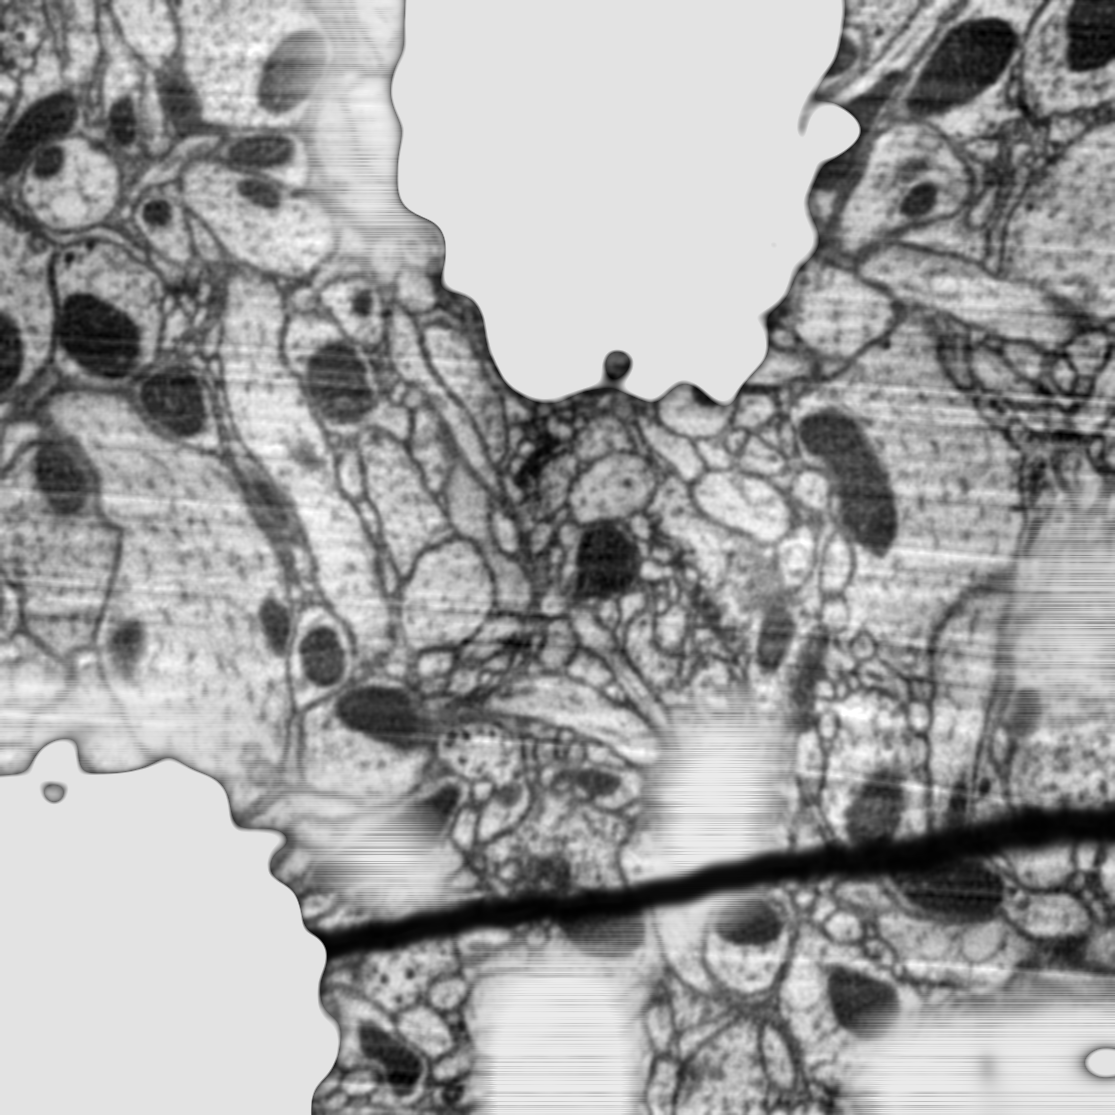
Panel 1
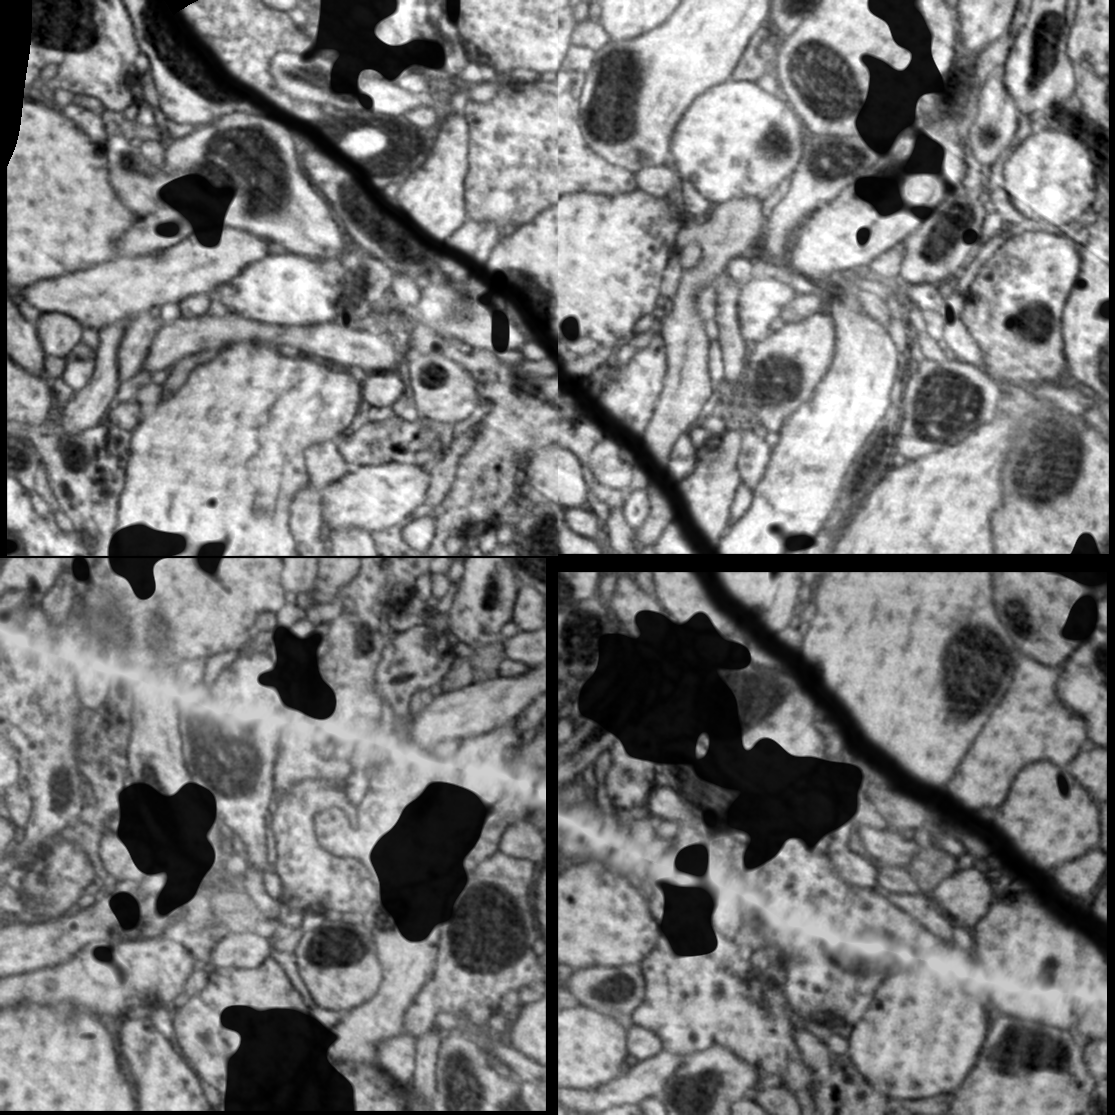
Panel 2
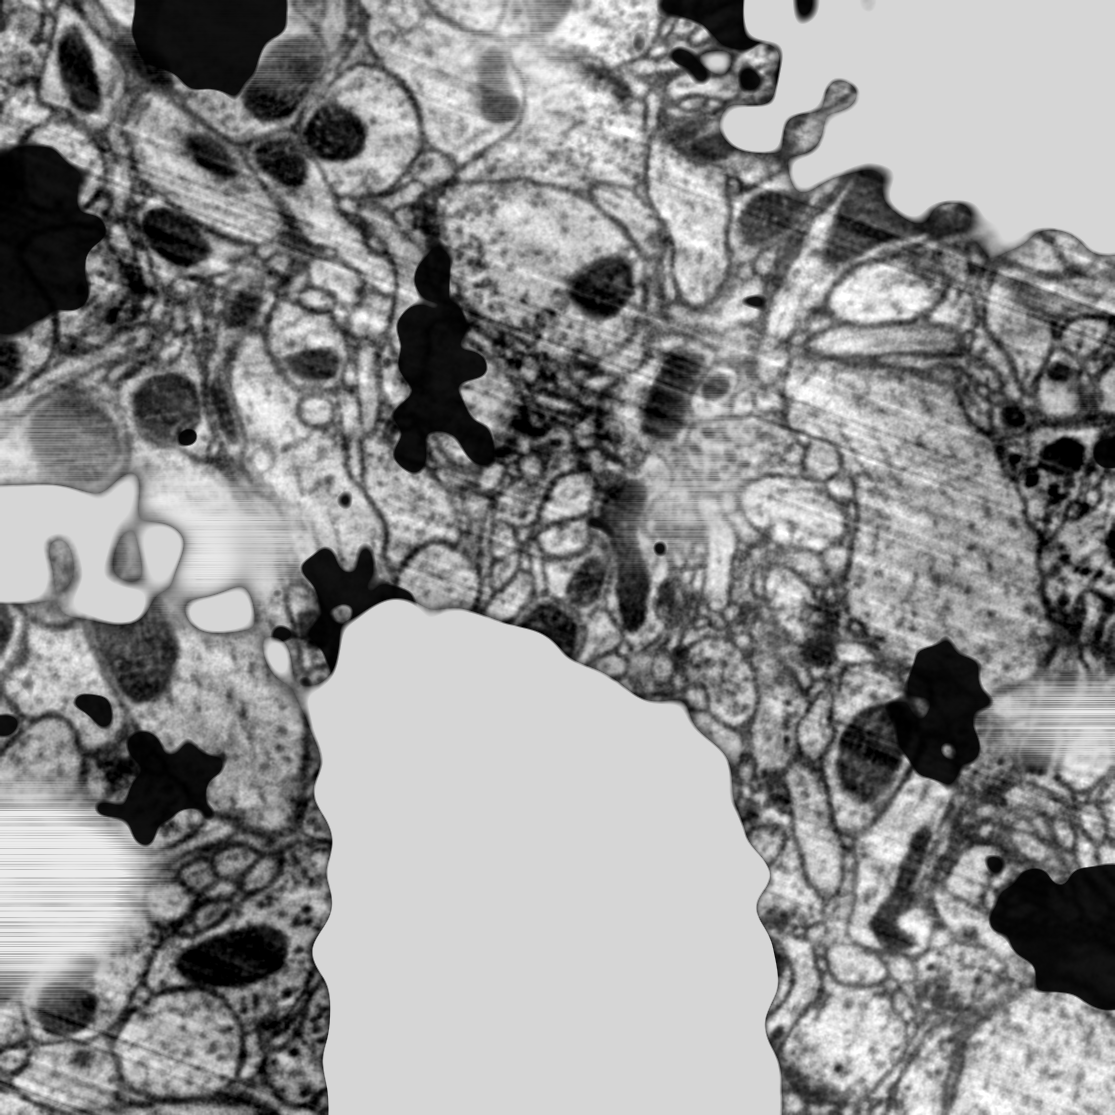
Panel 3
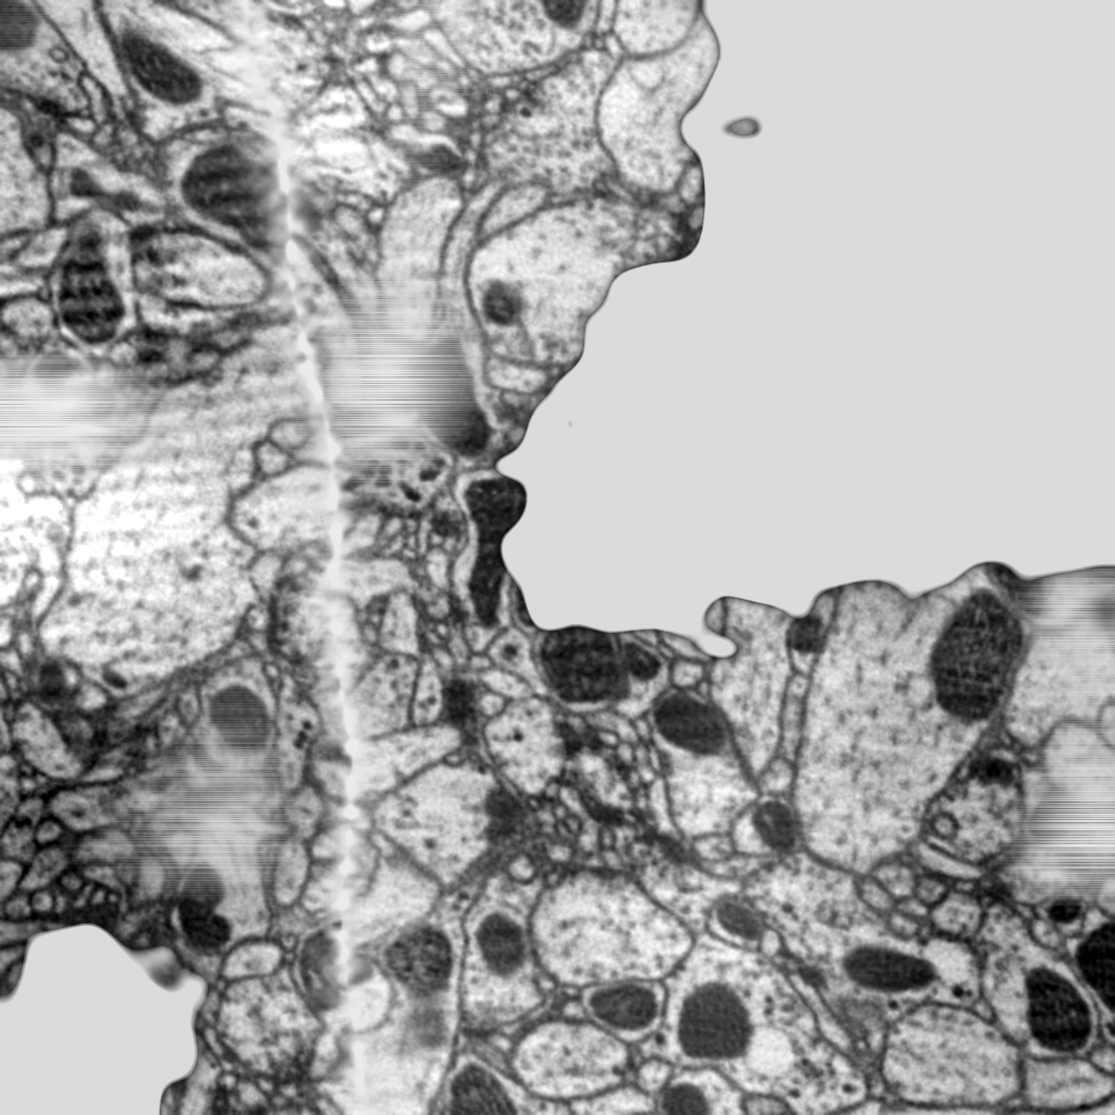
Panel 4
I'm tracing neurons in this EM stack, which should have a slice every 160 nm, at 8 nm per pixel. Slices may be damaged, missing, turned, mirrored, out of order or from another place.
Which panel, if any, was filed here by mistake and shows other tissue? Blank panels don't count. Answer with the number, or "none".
none

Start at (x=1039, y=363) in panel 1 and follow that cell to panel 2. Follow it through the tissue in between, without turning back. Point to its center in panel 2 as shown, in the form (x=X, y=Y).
(x=139, y=336)

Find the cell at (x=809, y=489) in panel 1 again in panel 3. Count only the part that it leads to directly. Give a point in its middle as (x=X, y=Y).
(x=822, y=462)

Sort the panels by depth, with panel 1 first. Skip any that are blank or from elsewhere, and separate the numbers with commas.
1, 2, 3, 4

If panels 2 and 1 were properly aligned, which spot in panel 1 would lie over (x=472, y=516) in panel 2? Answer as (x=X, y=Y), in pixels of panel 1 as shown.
(x=674, y=536)

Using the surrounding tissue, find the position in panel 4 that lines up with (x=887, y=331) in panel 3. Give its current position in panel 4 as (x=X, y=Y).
(x=226, y=318)

